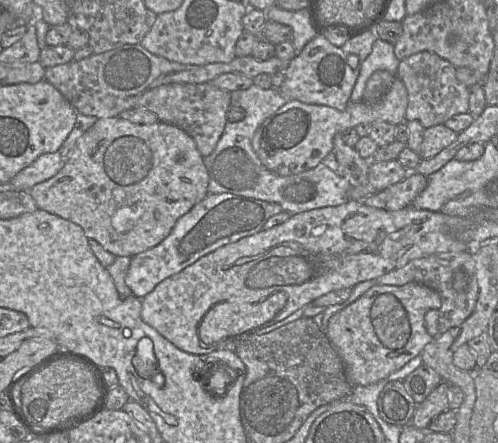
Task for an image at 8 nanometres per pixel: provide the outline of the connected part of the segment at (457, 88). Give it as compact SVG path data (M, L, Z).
M428 51L415 53L399 61L397 77L403 82L408 95L406 122L418 121L426 129L444 124L454 115L469 112L468 87L457 79L455 71L456 68L450 62Z

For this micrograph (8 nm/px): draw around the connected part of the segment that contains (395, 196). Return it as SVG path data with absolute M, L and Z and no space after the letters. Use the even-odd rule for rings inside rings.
M412 172L402 181L368 196L362 202L369 207L397 211L411 206L426 186L427 178L422 174Z

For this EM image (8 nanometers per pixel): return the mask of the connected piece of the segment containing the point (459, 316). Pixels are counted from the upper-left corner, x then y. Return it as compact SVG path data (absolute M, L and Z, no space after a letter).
M470 251L438 253L417 258L373 280L376 281L376 285L394 286L415 282L435 290L441 298L441 306L425 314L425 327L433 338L461 325L474 311L479 295L475 259Z

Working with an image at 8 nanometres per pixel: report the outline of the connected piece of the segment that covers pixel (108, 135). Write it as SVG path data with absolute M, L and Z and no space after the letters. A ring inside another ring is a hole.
M118 116L97 119L95 124L76 141L63 168L52 178L33 186L29 193L35 200L38 209L79 225L88 239L96 240L114 256L133 257L162 242L171 233L177 221L209 194L208 184L209 174L204 163L204 157L199 152L196 142L188 133L181 128L161 121L143 125L132 123Z

